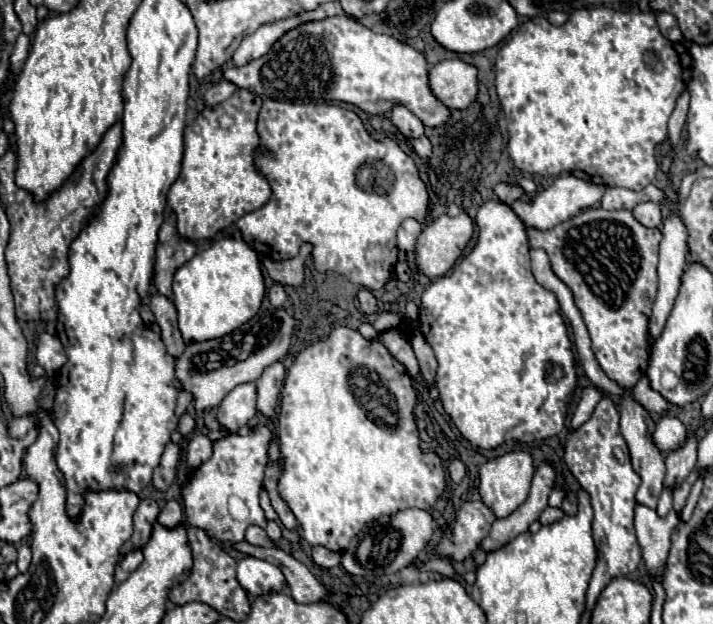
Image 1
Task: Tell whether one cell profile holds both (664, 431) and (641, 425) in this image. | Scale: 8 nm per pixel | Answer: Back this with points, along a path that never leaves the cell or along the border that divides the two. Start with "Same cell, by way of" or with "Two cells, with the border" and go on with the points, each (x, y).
Two cells, with the border (655, 418), (655, 429), (652, 433), (651, 438), (652, 441), (654, 441), (655, 446), (657, 446), (657, 448), (665, 456)

